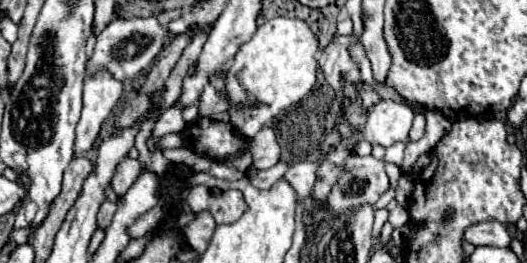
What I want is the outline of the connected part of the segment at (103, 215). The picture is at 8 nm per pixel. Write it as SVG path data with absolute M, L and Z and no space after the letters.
M106 199L100 206L97 214L97 226L100 227L100 229L106 229L106 225L110 225L116 210L117 204Z

